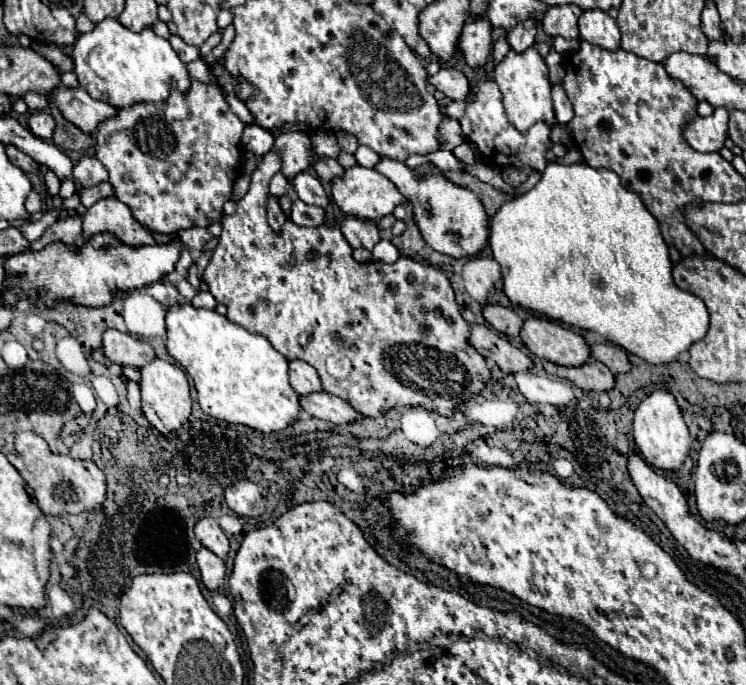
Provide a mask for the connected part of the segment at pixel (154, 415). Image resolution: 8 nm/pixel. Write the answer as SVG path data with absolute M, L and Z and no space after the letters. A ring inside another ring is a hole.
M153 359L147 367L141 367L141 411L147 421L161 433L169 433L179 429L191 415L191 395L185 371L169 361Z

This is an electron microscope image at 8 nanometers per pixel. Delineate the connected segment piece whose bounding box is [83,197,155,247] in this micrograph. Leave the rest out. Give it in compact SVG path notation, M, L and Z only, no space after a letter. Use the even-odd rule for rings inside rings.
M117 197L99 199L83 215L83 239L89 239L95 233L109 231L127 245L151 245L155 239L143 225L131 215L131 209L121 203Z

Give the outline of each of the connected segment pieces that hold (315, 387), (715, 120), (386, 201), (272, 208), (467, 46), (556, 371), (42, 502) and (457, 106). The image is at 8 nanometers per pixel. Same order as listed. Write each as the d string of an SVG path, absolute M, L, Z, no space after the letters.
M289 361L289 383L293 391L299 395L321 391L321 381L317 371L305 361Z
M719 107L709 117L689 119L683 125L683 137L695 151L701 153L719 151L727 139L727 121L729 121L729 111Z
M363 165L347 167L341 177L335 177L331 181L331 195L343 213L353 215L357 219L369 219L369 221L379 221L383 215L393 213L393 209L397 205L405 203L403 195L399 195L397 187L387 177L383 177L375 169L367 169Z
M273 195L267 197L267 219L269 219L271 227L281 227L285 223L287 217L279 205L279 197L273 197Z
M465 23L457 41L457 49L463 53L465 63L471 69L481 69L493 49L491 27L487 27L487 23Z
M595 359L579 367L561 367L561 365L545 361L543 367L547 373L567 379L585 391L609 391L615 385L615 375L607 367L603 367L603 363Z
M23 431L15 437L15 449L25 461L21 477L35 491L39 509L45 515L71 515L81 511L93 511L105 501L105 475L93 461L73 459L69 455L51 453L49 445L33 431Z
M451 101L449 105L441 106L443 113L447 113L449 117L455 117L455 119L461 119L463 117L463 109L465 109L465 103L463 101Z

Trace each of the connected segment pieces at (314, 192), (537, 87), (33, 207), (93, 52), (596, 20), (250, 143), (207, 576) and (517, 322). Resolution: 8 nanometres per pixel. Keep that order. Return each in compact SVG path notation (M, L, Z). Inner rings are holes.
M301 171L295 175L293 179L293 187L297 191L297 197L307 203L307 205L317 205L317 207L327 207L329 199L327 199L327 191L321 183L321 179L317 175L313 175L311 171Z
M531 45L529 49L525 49L523 53L517 51L509 51L503 61L495 67L495 81L503 93L503 107L505 113L509 117L509 121L519 129L519 131L527 131L531 125L535 125L537 121L545 121L547 125L555 125L555 113L553 113L553 101L551 101L551 83L549 83L549 71L547 65L543 61L543 57L539 55L539 51L535 49L535 45Z
M31 191L29 195L27 195L27 199L25 199L25 209L27 209L27 213L37 213L37 211L41 211L41 195L37 193L37 191Z
M103 19L101 23L95 25L95 29L91 33L77 37L69 57L73 59L79 85L93 99L105 101L113 107L127 107L127 105L141 103L141 101L163 101L169 95L171 81L175 81L181 91L187 91L187 87L189 87L189 73L185 69L185 63L177 57L177 53L169 45L169 41L155 35L151 27L145 27L143 31L133 33L127 27L123 27L117 19Z
M583 11L579 17L579 37L607 51L619 49L619 27L605 11Z
M247 125L243 133L243 149L251 151L255 157L263 157L267 151L271 151L275 145L275 137L259 127L259 125Z
M203 547L197 553L197 565L201 571L201 579L203 585L211 591L219 589L223 585L225 579L225 561L221 557L217 557L213 551L209 551L207 547Z
M497 303L485 305L483 317L495 331L499 331L507 337L517 337L521 331L521 325L523 325L523 319L511 307L503 307Z

